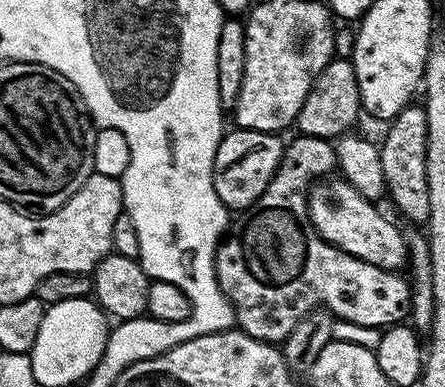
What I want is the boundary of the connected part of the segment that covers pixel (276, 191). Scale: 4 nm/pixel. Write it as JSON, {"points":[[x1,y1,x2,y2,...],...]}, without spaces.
{"points":[[295,135,292,141,288,140,286,144,284,144,283,158,279,164,279,170,273,175,269,187,265,187,261,199,257,199,257,203,253,203,247,209,242,210,242,212,236,216,239,217,236,221,234,218,233,224,228,228,223,240,220,241,218,249,215,250,215,278,217,279,217,283,233,307,233,311,235,312,235,325,238,326,242,332,249,334,253,339,281,343,293,331,293,327,297,327,297,323,301,323,301,319,304,315,306,315,306,313,311,313,315,309,325,309,332,317,340,321,357,323,361,327,373,327,378,330,400,324,400,322,408,316,408,306,411,304,411,282,402,272,373,267,373,263,365,263,361,259,357,259,353,255,341,251,337,246,331,245,311,225,311,218,307,216,308,192,314,182,326,178,328,174,330,174,327,172,335,168,335,147,328,138]]}

